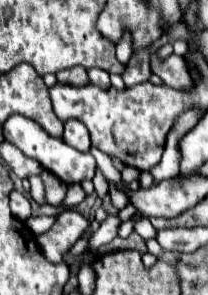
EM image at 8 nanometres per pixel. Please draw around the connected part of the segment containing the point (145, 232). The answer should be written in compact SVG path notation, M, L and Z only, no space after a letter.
M143 217L143 219L139 219L137 223L135 223L135 231L147 241L147 239L155 239L157 237L157 231L153 229L153 225L149 223L149 219L147 217Z

